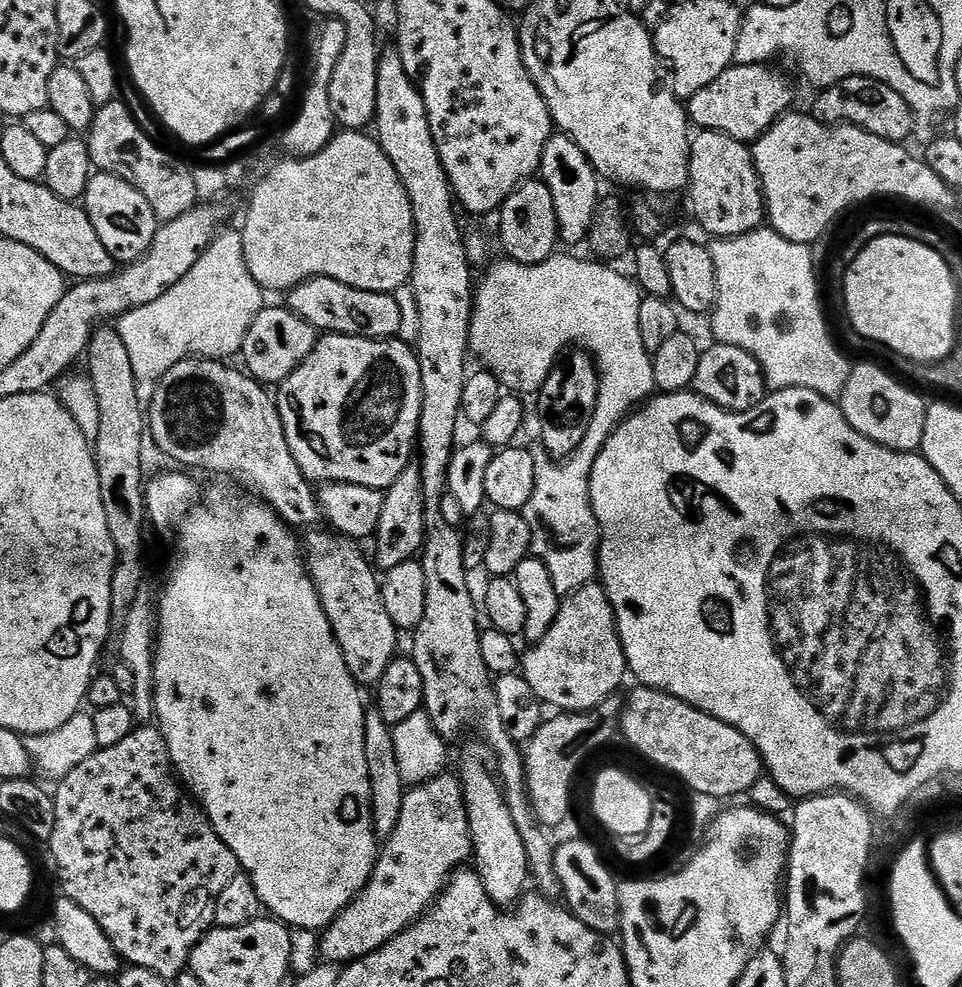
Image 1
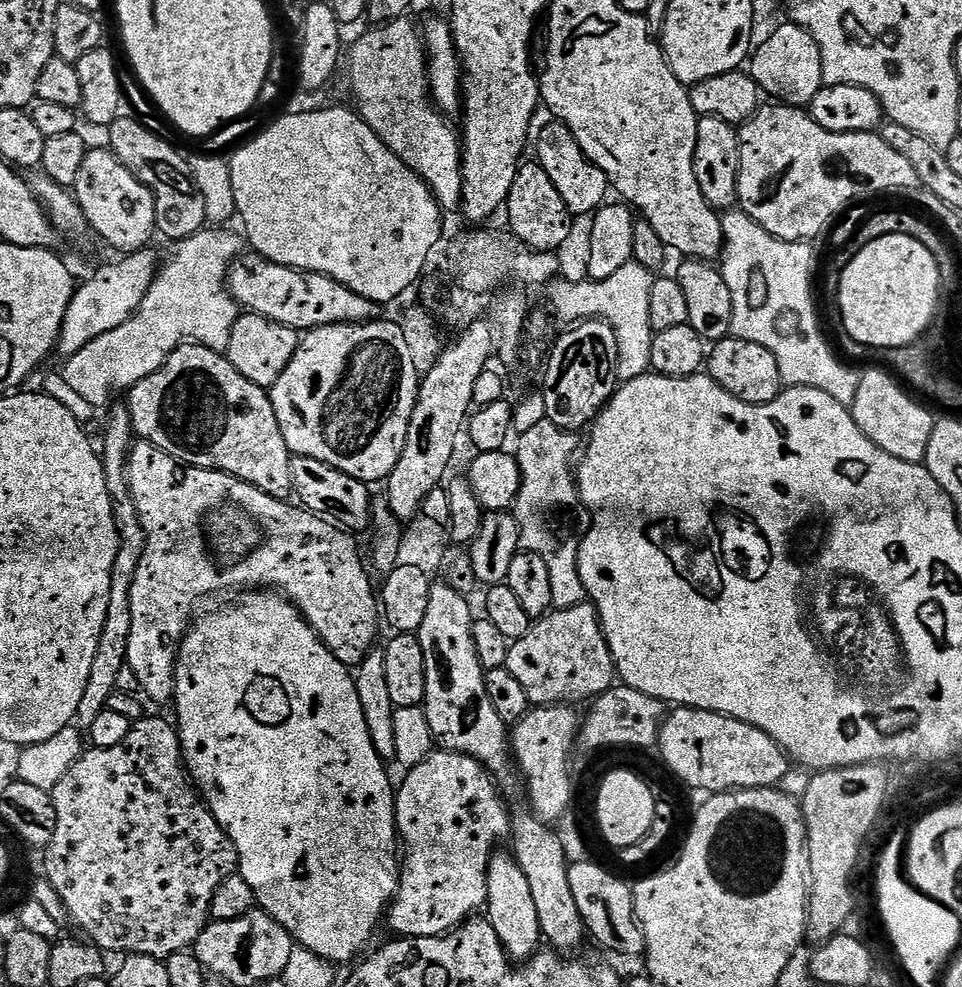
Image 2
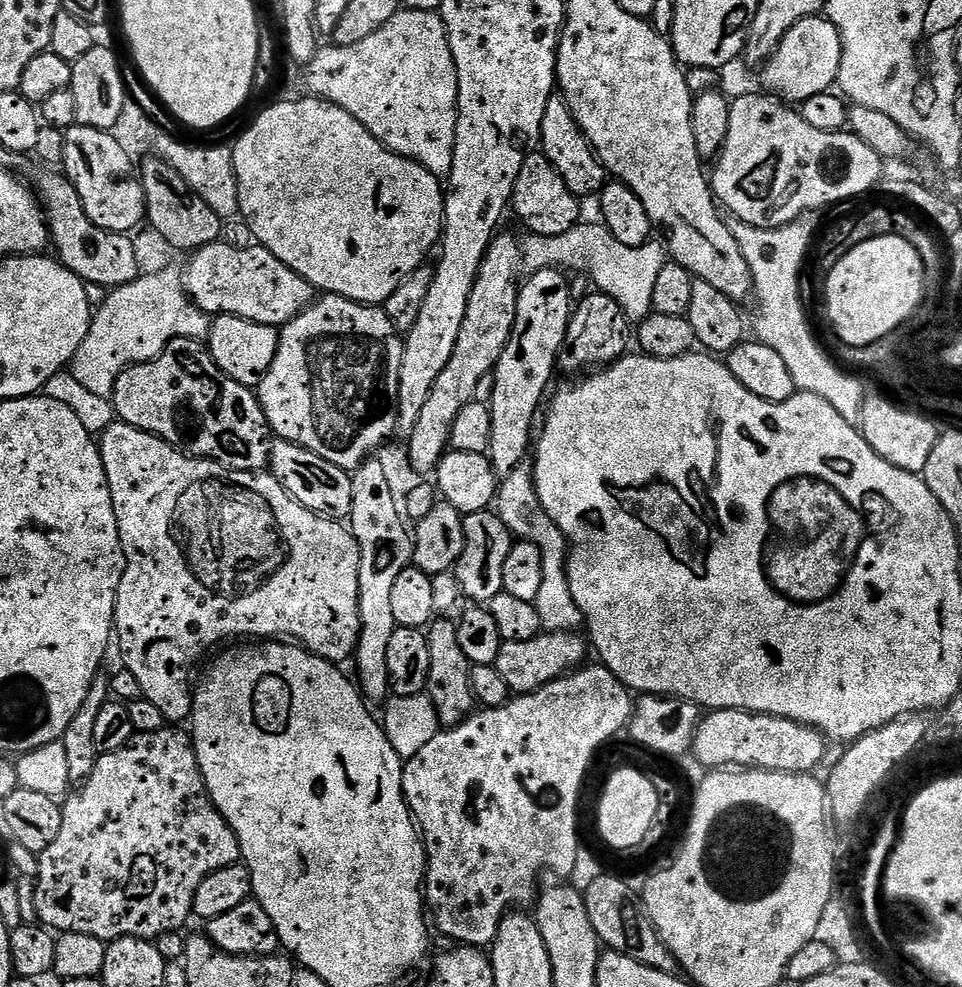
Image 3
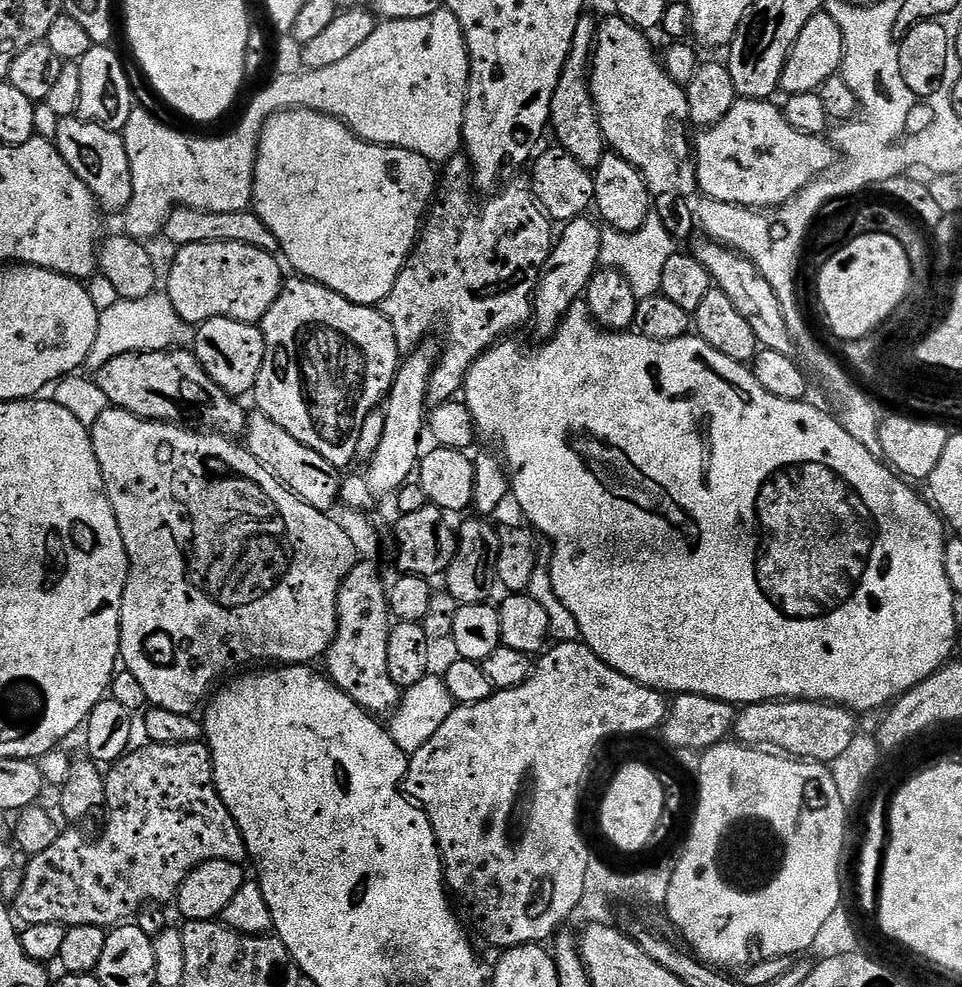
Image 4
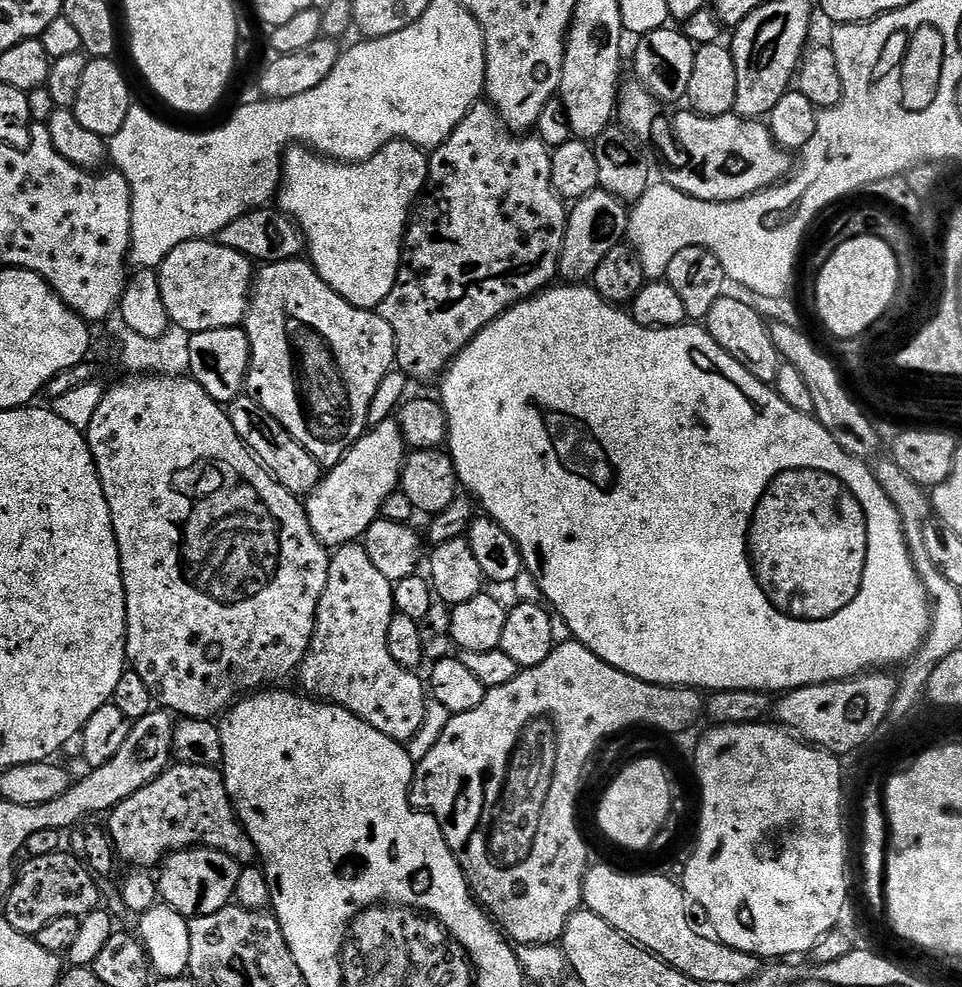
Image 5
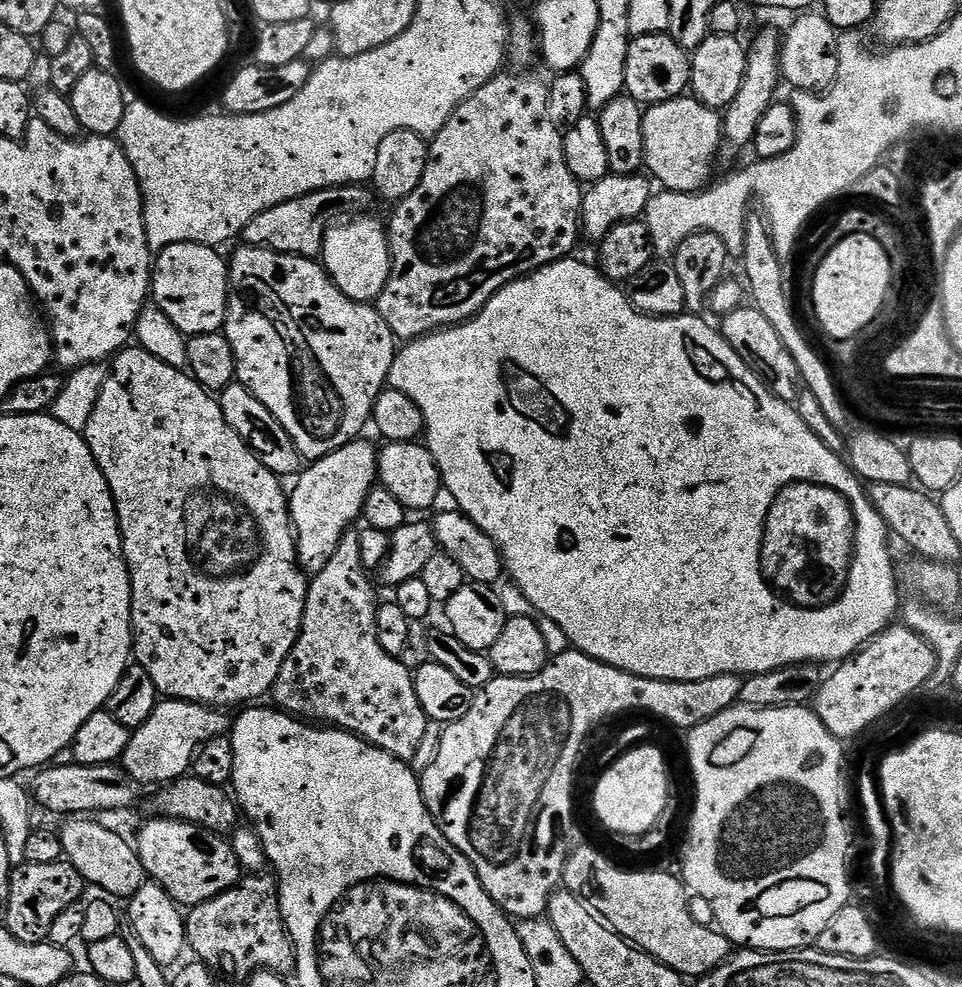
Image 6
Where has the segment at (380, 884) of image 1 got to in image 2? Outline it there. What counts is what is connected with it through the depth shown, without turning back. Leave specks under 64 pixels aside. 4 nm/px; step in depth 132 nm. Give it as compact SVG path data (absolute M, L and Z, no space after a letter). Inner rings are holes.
M434 750L418 766L407 769L403 773L404 781L399 781L395 789L396 794L396 831L398 833L399 843L402 845L402 863L400 866L400 884L396 888L396 894L392 897L386 908L386 925L400 938L409 936L444 936L450 931L460 927L465 920L475 917L476 912L485 907L488 903L486 894L486 874L488 873L488 863L492 857L494 849L497 847L496 840L507 841L510 836L510 812L504 809L505 797L496 786L495 780L488 775L488 771L481 766L477 760L469 756L463 756L457 752L446 752L443 750Z

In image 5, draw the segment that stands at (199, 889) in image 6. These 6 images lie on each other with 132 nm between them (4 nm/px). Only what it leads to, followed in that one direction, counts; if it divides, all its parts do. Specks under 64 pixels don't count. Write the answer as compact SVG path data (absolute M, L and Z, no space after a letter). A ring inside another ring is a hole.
M183 848L181 852L172 852L158 868L159 899L189 918L214 914L233 903L241 867L237 860L213 848Z

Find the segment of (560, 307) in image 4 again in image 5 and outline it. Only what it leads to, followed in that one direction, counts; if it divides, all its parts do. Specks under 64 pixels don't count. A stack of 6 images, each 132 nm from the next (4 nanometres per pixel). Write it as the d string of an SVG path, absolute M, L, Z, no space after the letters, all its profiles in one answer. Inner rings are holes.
M603 190L591 192L575 201L568 213L568 225L562 242L559 279L570 284L591 281L602 258L606 258L606 254L610 254L610 250L614 250L627 237L629 215L629 205Z

